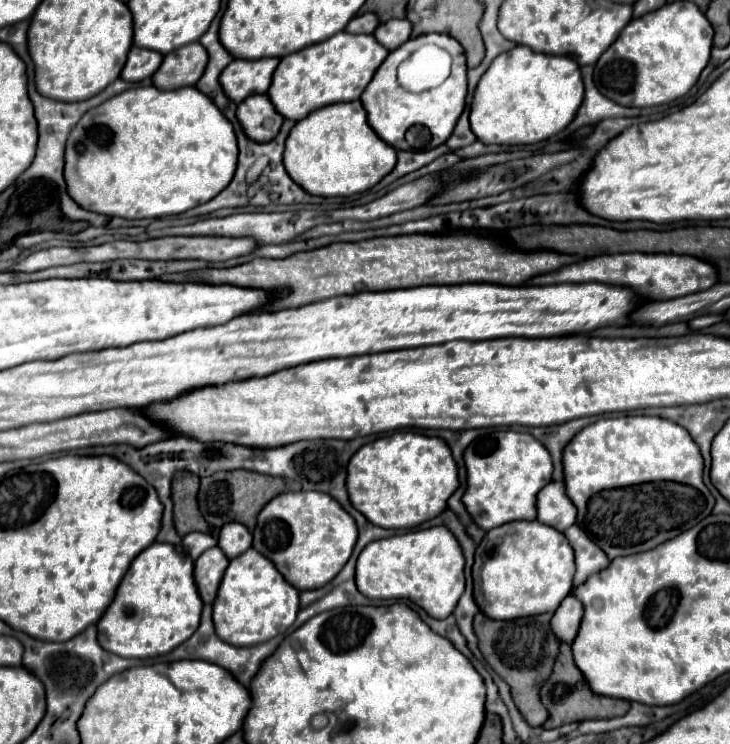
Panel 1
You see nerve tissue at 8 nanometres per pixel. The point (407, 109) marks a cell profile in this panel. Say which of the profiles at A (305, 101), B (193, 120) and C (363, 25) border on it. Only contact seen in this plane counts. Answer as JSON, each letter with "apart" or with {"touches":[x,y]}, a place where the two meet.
{"A":{"touches":[374,74]},"B":"apart","C":"apart"}

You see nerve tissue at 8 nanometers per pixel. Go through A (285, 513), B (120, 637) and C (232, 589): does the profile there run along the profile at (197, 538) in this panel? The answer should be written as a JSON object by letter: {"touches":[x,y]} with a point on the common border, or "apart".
{"A":"apart","B":{"touches":[187,553]},"C":"apart"}

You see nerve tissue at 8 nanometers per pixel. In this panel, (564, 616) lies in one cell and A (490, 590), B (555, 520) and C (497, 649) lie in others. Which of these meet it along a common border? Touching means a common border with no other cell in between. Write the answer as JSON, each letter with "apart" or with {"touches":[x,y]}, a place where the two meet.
{"A":{"touches":[560,603]},"B":"apart","C":{"touches":[552,630]}}

